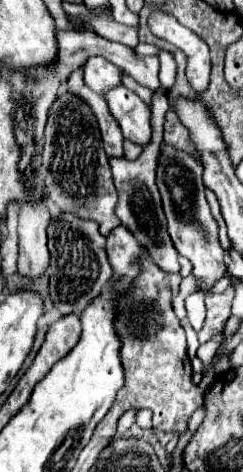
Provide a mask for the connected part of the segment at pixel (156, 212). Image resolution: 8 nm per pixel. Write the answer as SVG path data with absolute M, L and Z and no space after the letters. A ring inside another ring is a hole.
M162 127L152 129L152 139L144 147L144 153L136 161L128 159L110 159L112 175L114 175L114 185L118 189L118 205L116 205L116 215L130 229L130 233L136 237L136 241L148 251L150 259L166 273L180 273L180 263L178 263L178 251L174 249L174 243L166 231L166 217L162 211L160 203L160 193L156 187L156 165L158 165L158 151L162 143Z

